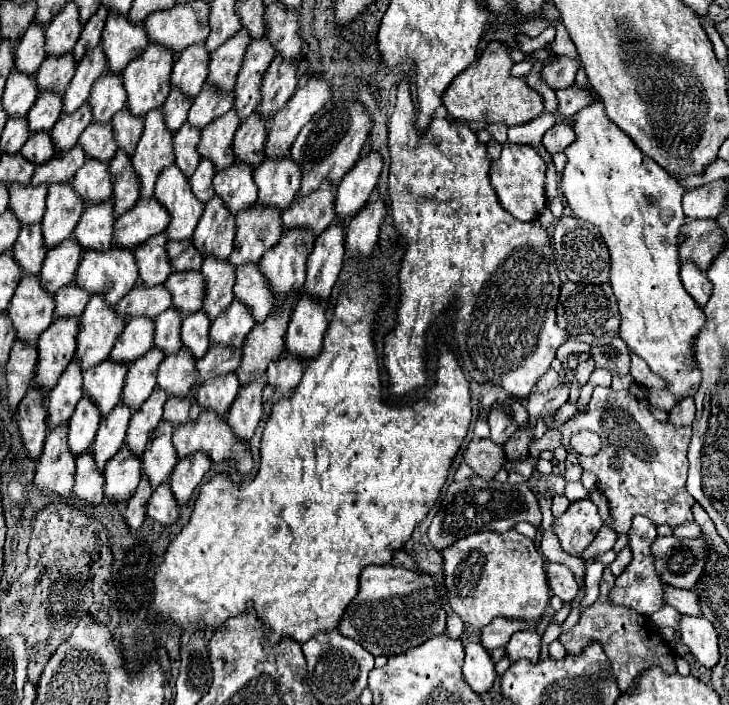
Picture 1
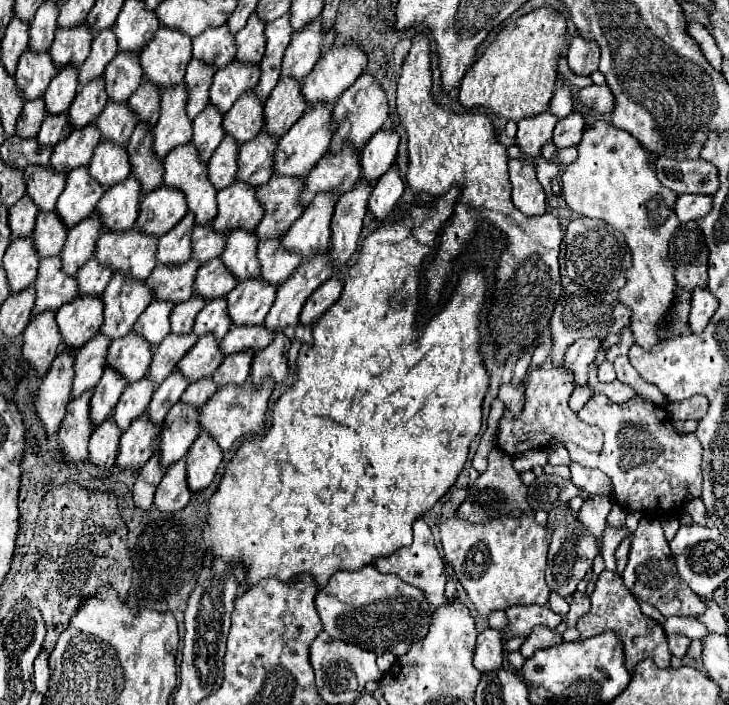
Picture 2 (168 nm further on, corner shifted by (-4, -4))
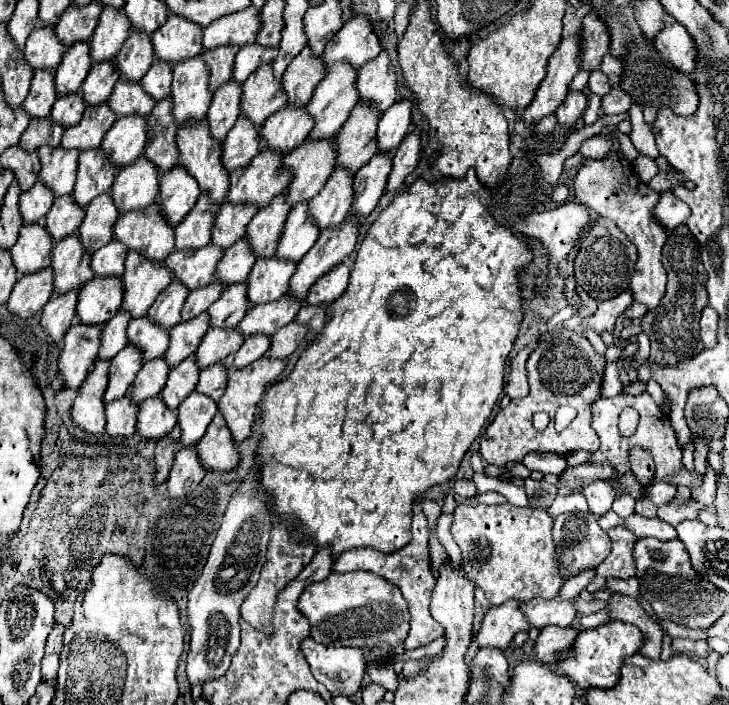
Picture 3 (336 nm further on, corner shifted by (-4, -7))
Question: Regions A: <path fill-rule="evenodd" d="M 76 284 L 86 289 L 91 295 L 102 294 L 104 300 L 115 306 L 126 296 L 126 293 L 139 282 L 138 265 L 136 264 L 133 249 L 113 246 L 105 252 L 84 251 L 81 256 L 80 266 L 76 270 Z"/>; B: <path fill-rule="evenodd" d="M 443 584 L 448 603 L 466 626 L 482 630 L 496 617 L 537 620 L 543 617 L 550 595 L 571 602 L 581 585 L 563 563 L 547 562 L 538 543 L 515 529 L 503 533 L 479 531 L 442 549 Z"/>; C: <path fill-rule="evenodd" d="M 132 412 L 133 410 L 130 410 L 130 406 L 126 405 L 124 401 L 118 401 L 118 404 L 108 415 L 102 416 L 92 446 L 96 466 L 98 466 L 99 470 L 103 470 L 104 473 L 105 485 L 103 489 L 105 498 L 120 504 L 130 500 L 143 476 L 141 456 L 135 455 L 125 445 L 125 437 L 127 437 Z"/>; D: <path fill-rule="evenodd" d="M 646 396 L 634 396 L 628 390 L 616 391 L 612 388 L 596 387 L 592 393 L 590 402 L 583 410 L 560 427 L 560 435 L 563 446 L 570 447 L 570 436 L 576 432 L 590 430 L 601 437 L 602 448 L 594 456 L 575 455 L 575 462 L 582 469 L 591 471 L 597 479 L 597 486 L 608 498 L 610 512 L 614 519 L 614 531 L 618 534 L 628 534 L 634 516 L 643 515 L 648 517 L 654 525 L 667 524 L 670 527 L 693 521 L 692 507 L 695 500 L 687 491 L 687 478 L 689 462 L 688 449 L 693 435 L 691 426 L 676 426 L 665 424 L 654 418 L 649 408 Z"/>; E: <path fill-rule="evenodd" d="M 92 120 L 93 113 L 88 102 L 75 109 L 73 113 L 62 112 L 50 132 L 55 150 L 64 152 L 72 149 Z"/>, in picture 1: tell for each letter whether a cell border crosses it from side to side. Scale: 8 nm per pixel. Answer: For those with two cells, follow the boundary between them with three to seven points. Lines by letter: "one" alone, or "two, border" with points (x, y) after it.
A: one
B: two, border (546, 561), (544, 563), (544, 571), (550, 594)
C: two, border (124, 445), (105, 463), (103, 469)
D: one
E: one

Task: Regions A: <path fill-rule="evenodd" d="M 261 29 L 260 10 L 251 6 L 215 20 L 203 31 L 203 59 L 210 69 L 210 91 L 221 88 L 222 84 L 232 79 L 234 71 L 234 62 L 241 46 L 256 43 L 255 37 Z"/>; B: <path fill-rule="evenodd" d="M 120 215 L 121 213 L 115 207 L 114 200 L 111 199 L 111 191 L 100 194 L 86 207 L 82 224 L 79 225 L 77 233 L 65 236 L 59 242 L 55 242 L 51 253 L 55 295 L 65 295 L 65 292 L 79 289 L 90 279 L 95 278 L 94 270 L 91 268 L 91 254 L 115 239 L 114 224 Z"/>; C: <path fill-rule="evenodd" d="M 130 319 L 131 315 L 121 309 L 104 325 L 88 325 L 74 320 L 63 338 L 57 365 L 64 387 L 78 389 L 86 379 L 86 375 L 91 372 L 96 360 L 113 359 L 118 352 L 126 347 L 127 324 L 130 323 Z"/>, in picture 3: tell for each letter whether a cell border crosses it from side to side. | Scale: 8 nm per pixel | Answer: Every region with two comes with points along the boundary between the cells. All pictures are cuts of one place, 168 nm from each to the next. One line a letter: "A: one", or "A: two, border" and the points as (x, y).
A: two, border (240, 47), (229, 43), (204, 50)
B: two, border (77, 232), (78, 239), (90, 255)
C: two, border (103, 325), (100, 342), (96, 359)

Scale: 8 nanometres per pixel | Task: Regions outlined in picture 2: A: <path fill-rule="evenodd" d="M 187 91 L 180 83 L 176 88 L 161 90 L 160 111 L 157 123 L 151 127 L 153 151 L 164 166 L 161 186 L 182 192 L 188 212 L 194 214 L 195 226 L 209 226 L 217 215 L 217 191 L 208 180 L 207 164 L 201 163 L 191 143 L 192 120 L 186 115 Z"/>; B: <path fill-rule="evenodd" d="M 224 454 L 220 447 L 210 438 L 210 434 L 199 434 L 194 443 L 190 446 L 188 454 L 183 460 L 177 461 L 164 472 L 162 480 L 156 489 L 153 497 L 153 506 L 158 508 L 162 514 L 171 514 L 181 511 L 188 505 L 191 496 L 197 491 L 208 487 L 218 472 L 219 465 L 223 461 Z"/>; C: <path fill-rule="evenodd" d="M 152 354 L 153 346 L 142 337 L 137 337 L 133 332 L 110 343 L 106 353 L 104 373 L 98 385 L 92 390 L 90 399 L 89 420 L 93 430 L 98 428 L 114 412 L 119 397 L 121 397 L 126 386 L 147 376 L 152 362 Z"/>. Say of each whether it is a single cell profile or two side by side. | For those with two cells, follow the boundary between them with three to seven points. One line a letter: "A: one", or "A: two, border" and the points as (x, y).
A: two, border (190, 143), (188, 142), (174, 148), (164, 158), (163, 162)
B: two, border (184, 459), (186, 484), (192, 494)
C: two, border (105, 368), (109, 367), (114, 370), (128, 384)

